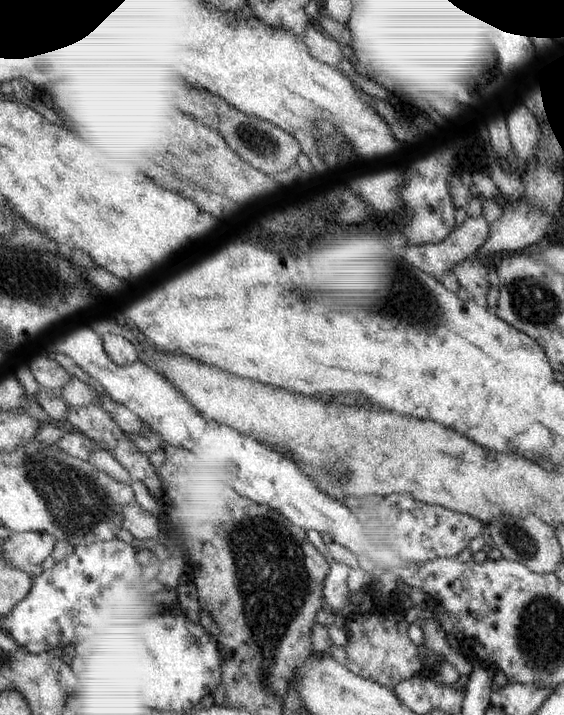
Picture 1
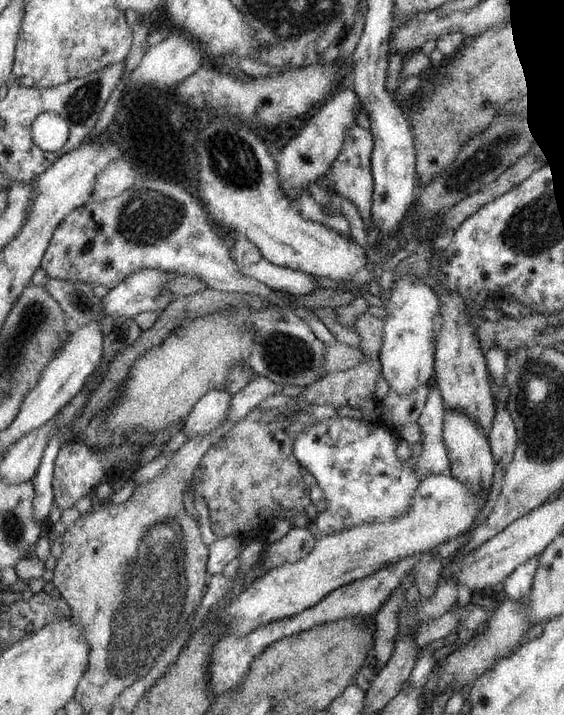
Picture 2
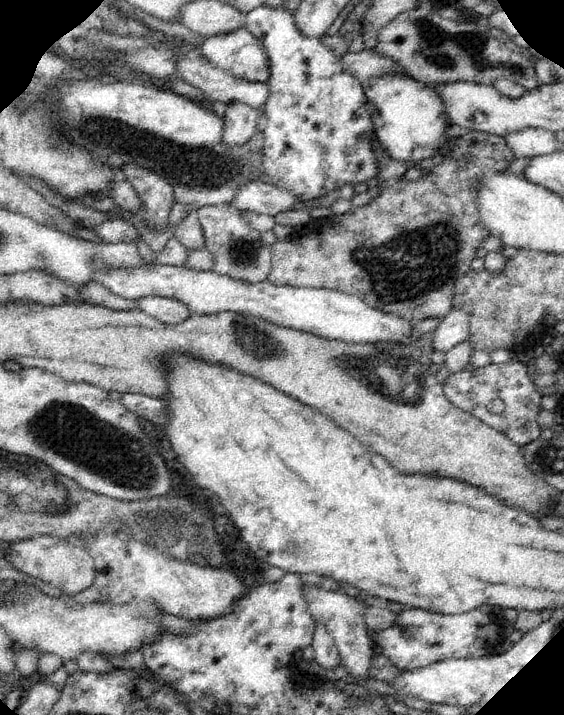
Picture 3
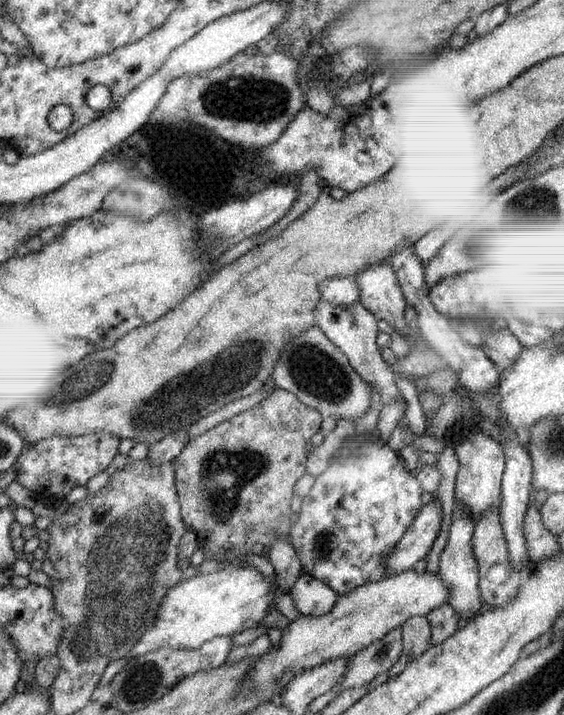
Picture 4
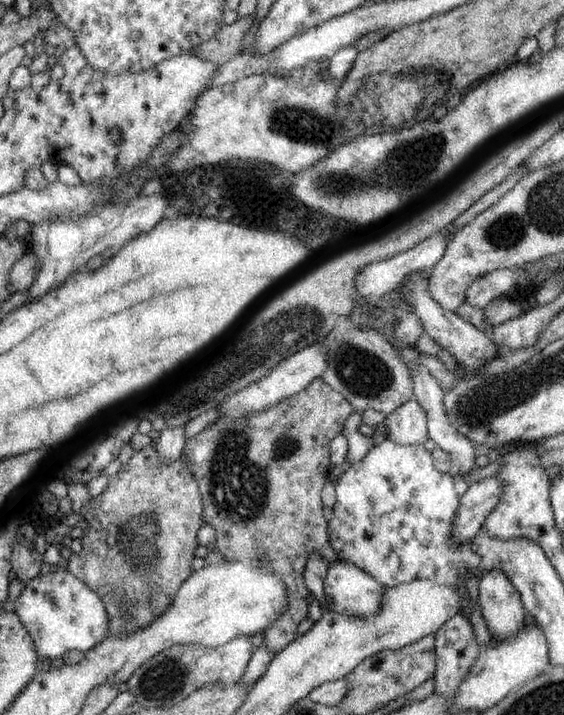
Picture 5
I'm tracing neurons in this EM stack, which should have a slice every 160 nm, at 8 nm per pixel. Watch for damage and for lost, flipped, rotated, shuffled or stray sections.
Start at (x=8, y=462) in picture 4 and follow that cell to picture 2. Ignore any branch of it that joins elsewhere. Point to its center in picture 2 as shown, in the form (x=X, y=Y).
(x=22, y=461)

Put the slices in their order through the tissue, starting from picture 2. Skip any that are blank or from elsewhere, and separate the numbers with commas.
2, 4, 5, 3, 1

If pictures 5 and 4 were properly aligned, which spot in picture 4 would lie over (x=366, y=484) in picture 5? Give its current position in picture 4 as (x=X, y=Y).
(x=334, y=498)

